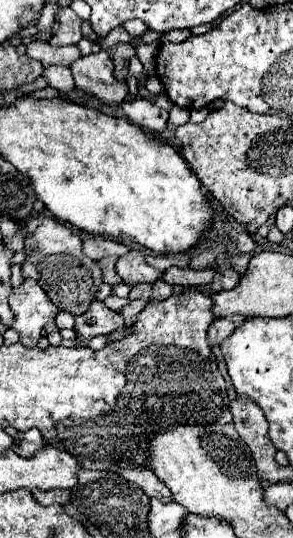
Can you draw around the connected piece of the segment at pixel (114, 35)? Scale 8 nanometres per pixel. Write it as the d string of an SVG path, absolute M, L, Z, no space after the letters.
M116 27L114 31L110 31L110 33L102 39L102 45L100 45L100 47L104 49L104 47L114 47L116 43L132 43L132 39L134 39L134 37L128 35L126 31L122 31L122 27Z

